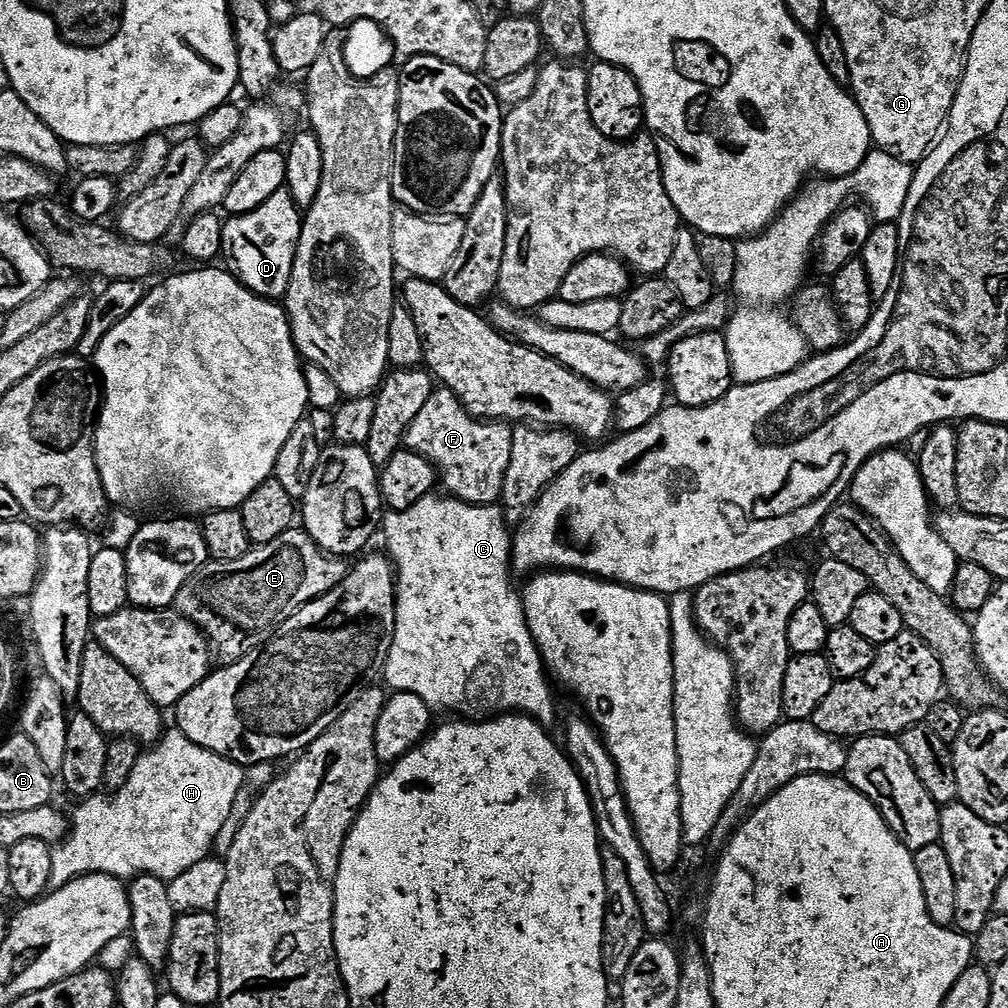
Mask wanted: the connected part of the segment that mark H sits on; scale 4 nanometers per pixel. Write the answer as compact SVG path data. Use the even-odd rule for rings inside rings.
M169 727L155 744L137 758L137 765L121 789L111 795L83 797L77 803L80 805L70 812L70 838L65 839L62 846L52 849L52 888L66 886L80 876L89 876L91 872L101 872L125 882L131 882L135 876L153 876L165 882L178 878L178 874L190 870L194 862L209 859L218 830L222 830L226 818L230 818L234 798L245 791L244 772L245 769L233 760L190 742L190 738L186 738L179 728Z

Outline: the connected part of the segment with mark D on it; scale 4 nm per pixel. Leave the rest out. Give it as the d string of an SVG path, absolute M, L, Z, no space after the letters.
M286 190L266 198L258 210L245 216L228 216L222 230L222 264L241 284L245 284L254 294L266 297L267 300L283 301L288 294L290 278L294 270L296 247L300 241L302 223L301 209L297 208L294 198Z

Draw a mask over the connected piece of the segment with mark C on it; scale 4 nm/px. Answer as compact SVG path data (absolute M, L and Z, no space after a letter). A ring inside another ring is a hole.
M448 494L436 495L423 496L417 504L401 512L389 511L382 520L382 536L384 532L384 540L388 543L386 552L394 565L396 574L396 625L388 657L384 660L382 675L385 682L383 683L392 692L416 694L433 710L445 708L446 711L452 712L448 714L455 714L457 717L473 722L491 720L505 714L523 714L531 716L540 724L551 726L556 720L556 704L552 701L552 688L548 685L549 677L546 675L544 658L536 648L524 617L521 593L512 585L512 576L514 577L514 569L511 565L512 536L504 513L499 507L490 504L467 504L464 500L457 500Z

